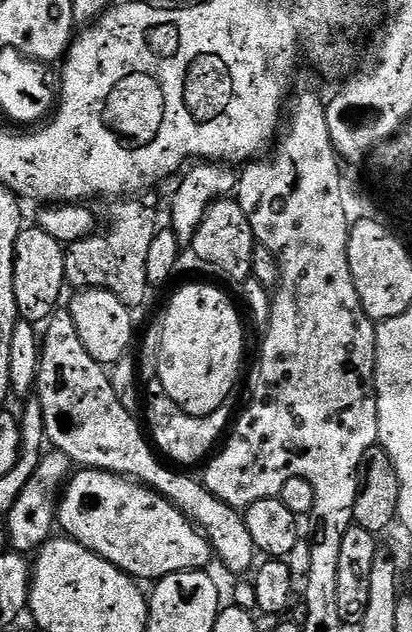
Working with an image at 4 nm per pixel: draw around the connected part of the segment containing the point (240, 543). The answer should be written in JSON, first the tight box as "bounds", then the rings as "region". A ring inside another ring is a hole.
{"bounds":[36,310,256,577],"region":[[[69,310],[55,311],[46,320],[44,330],[46,335],[44,331],[40,339],[36,396],[42,406],[42,423],[50,438],[49,446],[53,450],[63,451],[71,464],[79,468],[110,471],[113,475],[125,475],[127,479],[133,479],[144,487],[151,487],[172,506],[184,512],[186,518],[206,536],[216,559],[234,577],[245,576],[245,571],[249,572],[255,566],[256,556],[245,514],[239,508],[220,501],[220,497],[206,488],[205,482],[198,480],[197,483],[192,476],[181,475],[178,472],[181,470],[173,466],[162,467],[163,460],[148,442],[140,423],[138,428],[129,409],[118,400],[114,392],[115,384],[111,382],[103,364],[96,362],[88,349],[84,349],[80,333],[76,333],[76,321],[72,321]]]}

